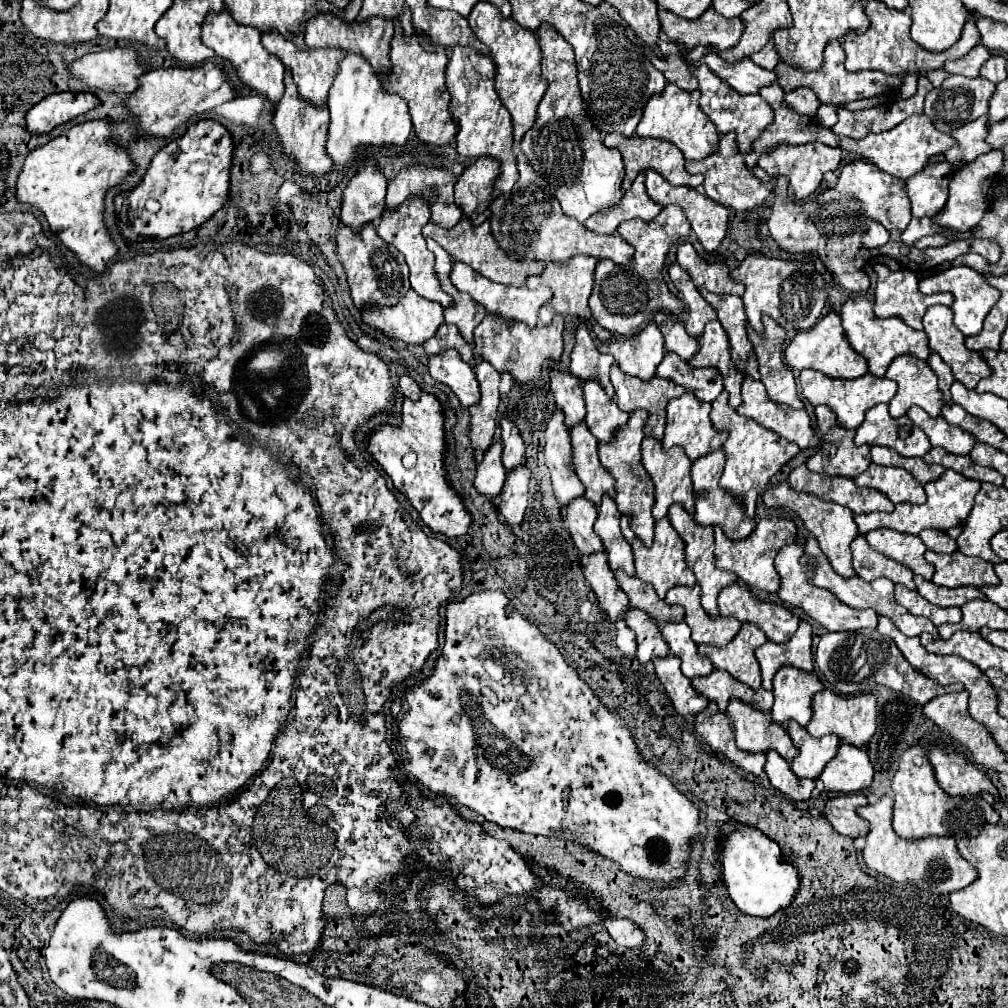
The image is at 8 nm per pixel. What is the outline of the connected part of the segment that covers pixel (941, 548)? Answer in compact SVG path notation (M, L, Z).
M923 530L919 534L921 542L927 546L927 550L933 550L933 552L955 552L957 550L957 544L953 538L949 538L945 532L941 530Z

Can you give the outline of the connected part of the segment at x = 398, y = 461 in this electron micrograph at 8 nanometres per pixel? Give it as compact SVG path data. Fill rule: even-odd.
M401 376L399 378L399 386L403 392L403 408L401 408L401 422L397 426L393 424L379 424L373 428L373 432L369 432L367 436L367 450L369 454L379 462L379 466L389 474L389 478L393 480L393 486L407 496L407 500L411 502L411 506L421 514L423 522L435 532L435 534L443 534L447 538L455 538L461 536L469 530L471 526L471 516L469 512L463 508L461 498L449 488L447 480L445 480L445 472L443 472L443 452L445 452L445 440L443 440L443 414L441 414L441 404L435 396L425 394L411 376Z

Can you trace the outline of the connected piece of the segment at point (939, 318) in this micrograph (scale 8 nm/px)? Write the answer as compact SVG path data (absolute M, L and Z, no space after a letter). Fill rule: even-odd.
M931 306L927 310L927 314L923 316L923 330L925 330L927 338L929 338L929 348L935 350L943 358L943 362L947 362L951 366L955 380L959 380L965 388L975 388L979 380L991 376L993 368L989 368L985 364L985 358L981 356L981 352L965 348L965 344L963 344L965 336L955 328L951 308L947 308L947 306Z

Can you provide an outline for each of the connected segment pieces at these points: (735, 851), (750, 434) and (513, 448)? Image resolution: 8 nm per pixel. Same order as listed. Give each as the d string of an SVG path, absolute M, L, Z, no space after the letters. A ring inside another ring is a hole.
M723 822L719 826L719 848L717 862L721 868L723 884L729 892L733 904L749 916L771 916L779 908L785 908L799 886L799 876L791 864L781 856L779 846L769 840L763 832L747 824Z
M721 392L721 396L713 402L711 410L711 422L713 428L727 432L727 442L723 444L725 452L725 470L719 480L719 486L729 492L735 500L741 502L745 516L755 518L755 502L759 496L759 490L767 488L769 478L793 456L799 454L799 448L795 444L789 444L785 438L777 436L775 432L759 426L751 418L739 416L733 408L727 406L727 392Z
M507 418L501 420L501 440L503 440L503 466L507 468L507 472L511 472L513 468L523 464L525 446L515 424Z

